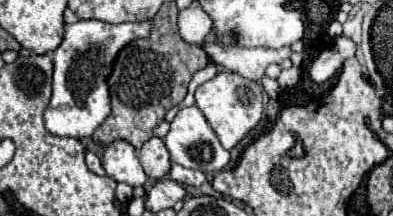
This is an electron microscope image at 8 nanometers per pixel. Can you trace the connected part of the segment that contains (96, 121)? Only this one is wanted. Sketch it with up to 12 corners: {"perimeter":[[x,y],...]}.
{"perimeter":[[153,19],[65,25],[45,127],[91,137],[111,115],[107,79]]}

